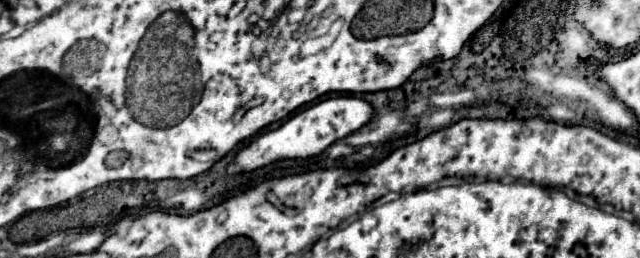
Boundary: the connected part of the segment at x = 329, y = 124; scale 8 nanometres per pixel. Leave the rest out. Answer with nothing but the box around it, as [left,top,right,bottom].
[229,97,371,173]

